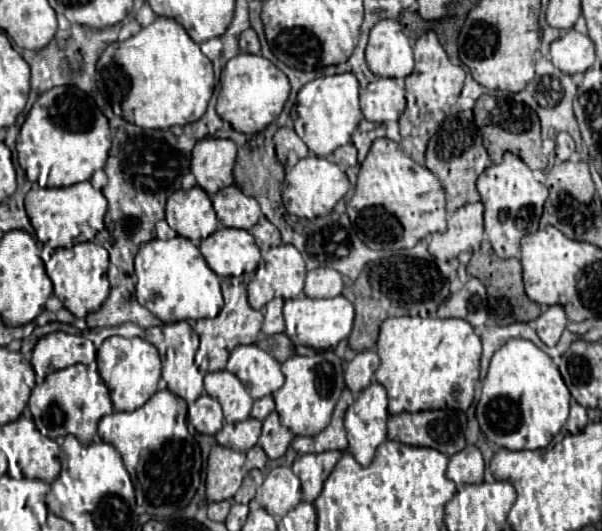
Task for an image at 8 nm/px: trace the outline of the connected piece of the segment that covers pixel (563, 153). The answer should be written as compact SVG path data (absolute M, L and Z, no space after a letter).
M560 132L558 140L556 140L556 156L560 160L568 160L572 152L574 152L574 140L572 140L572 136L568 136L568 132Z

